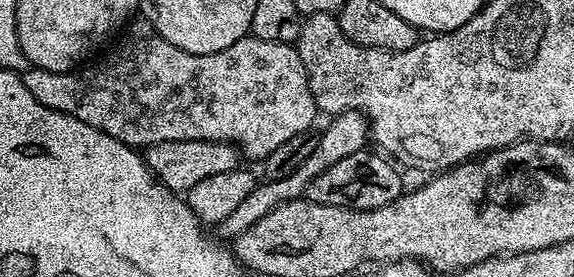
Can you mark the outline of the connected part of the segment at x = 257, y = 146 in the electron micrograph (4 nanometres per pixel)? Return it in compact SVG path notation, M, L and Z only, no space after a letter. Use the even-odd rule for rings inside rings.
M138 18L133 24L134 28L125 29L126 37L99 64L68 72L30 66L21 73L24 86L28 86L36 102L72 118L80 118L80 122L88 122L88 126L96 126L96 130L112 134L112 138L131 146L149 146L169 140L207 140L232 144L245 159L247 156L262 162L276 146L288 142L288 138L311 131L316 105L304 62L300 62L294 44L268 42L247 34L232 42L228 50L216 54L188 54L188 50L172 46L172 42L164 39L145 20Z

